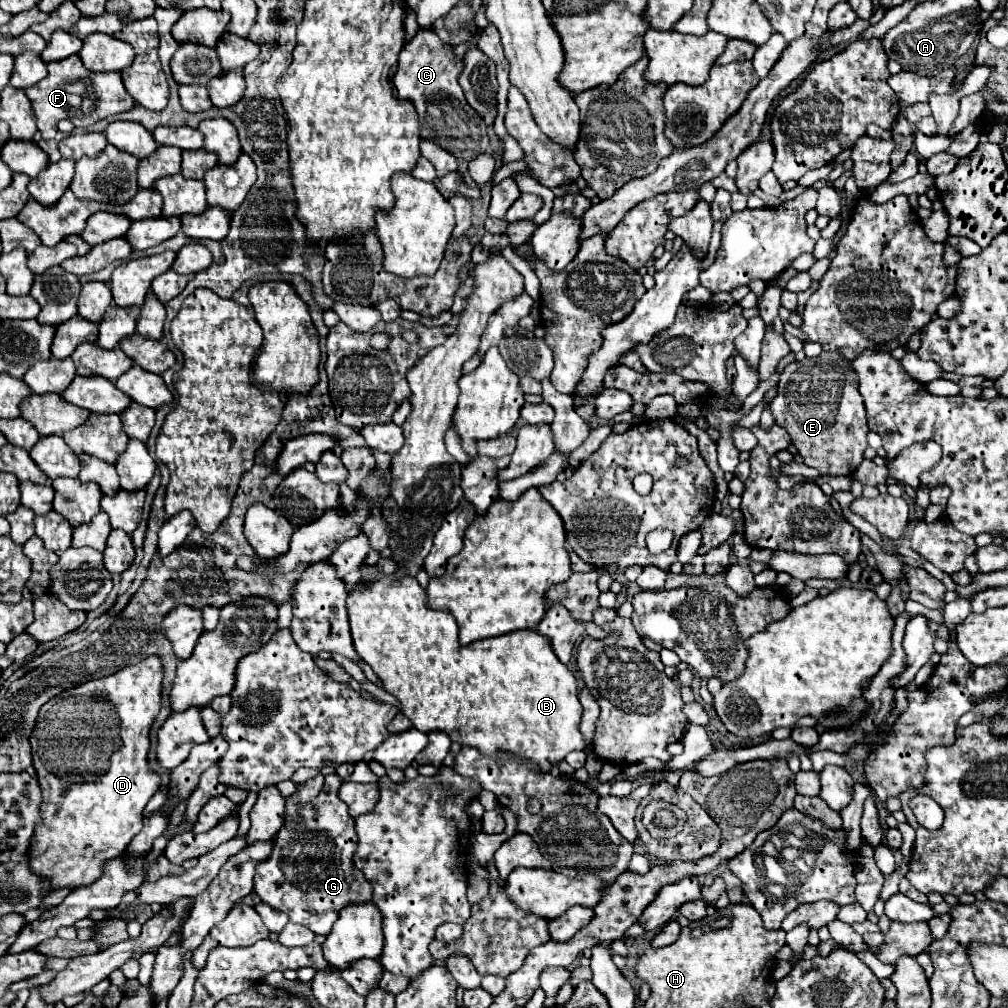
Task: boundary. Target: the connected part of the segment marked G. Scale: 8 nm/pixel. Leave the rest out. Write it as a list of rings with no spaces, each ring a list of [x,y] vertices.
[[[338,773],[328,775],[326,783],[314,803],[310,807],[302,807],[302,815],[298,815],[298,823],[294,827],[282,827],[274,839],[274,851],[266,859],[266,863],[260,863],[256,867],[254,875],[254,893],[268,903],[270,907],[286,913],[292,923],[304,925],[316,935],[328,935],[334,921],[338,919],[338,913],[342,907],[350,903],[366,903],[370,901],[370,883],[366,883],[366,877],[362,871],[358,871],[352,863],[352,855],[356,851],[356,831],[354,831],[354,819],[350,817],[344,801],[338,797],[338,787],[342,785],[342,777]]]

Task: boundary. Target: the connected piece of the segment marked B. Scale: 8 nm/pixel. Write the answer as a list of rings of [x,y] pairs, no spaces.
[[[362,565],[360,573],[364,579],[370,577],[372,581],[360,581],[348,593],[346,605],[354,649],[382,679],[384,689],[400,701],[400,711],[418,731],[446,731],[452,741],[476,747],[488,757],[492,757],[496,749],[506,749],[524,759],[532,759],[542,771],[562,761],[566,753],[588,745],[578,731],[582,705],[578,701],[576,677],[554,655],[550,639],[538,631],[522,629],[474,641],[464,647],[458,643],[454,615],[450,611],[430,609],[428,593],[414,577],[406,575],[404,579],[394,579],[394,575],[384,575],[376,565]]]

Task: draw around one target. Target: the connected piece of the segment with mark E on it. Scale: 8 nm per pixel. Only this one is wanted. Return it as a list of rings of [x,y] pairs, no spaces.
[[[824,351],[820,357],[802,359],[790,363],[778,381],[778,395],[768,405],[778,427],[786,429],[796,449],[800,449],[802,459],[808,467],[820,471],[820,475],[850,475],[862,463],[862,453],[868,447],[868,423],[862,395],[858,393],[858,377],[850,361],[846,361],[838,351]]]

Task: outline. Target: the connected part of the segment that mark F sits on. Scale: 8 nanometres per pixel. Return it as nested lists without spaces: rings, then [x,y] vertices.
[[[72,55],[70,59],[62,59],[58,63],[48,63],[48,75],[34,87],[26,89],[26,95],[32,101],[42,139],[52,139],[56,135],[56,125],[60,119],[70,119],[76,127],[90,127],[100,119],[130,111],[134,107],[134,99],[126,91],[118,73],[98,75],[86,71],[78,55]]]

